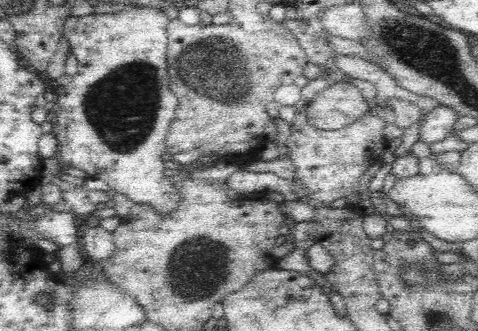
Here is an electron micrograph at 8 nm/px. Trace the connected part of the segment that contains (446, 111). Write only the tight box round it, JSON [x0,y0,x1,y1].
[419,105,458,146]

